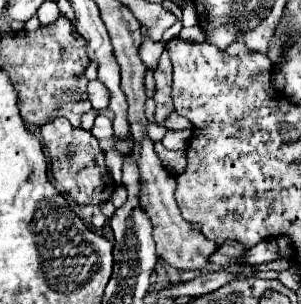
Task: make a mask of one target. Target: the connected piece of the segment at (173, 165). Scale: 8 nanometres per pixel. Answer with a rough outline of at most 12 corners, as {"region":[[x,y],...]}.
{"region":[[161,141],[154,150],[172,173],[186,169],[186,151],[168,151]]}

